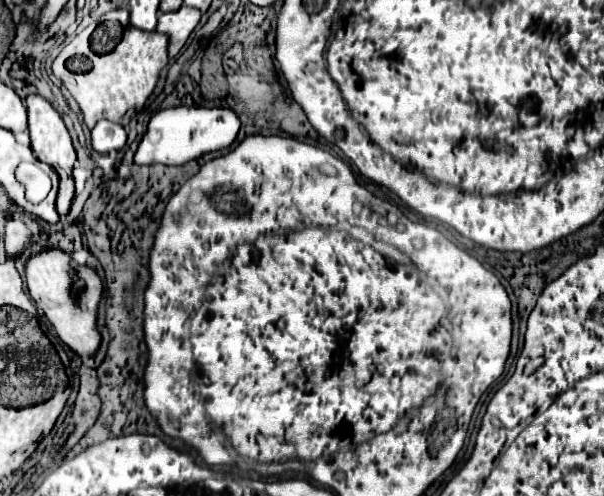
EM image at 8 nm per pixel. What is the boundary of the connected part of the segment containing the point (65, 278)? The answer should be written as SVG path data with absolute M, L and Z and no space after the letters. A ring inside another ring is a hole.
M45 249L39 253L31 253L25 263L25 275L27 275L27 289L33 301L43 309L49 323L55 327L59 339L69 345L73 353L79 357L95 357L101 345L101 333L97 327L97 313L99 313L99 301L103 295L103 281L97 275L95 269L81 265L81 271L77 271L79 277L85 281L85 289L79 295L79 303L75 307L75 291L71 289L71 277L67 271L67 255L59 249Z

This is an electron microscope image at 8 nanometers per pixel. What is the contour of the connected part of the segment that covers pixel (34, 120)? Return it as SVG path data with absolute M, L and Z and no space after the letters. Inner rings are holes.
M29 95L27 101L27 113L29 113L29 133L31 133L31 149L35 157L47 165L51 165L59 175L59 193L57 193L57 213L67 215L71 211L71 201L75 197L75 179L73 179L73 163L77 161L71 135L61 119L61 115L51 107L49 101L45 101L41 95Z

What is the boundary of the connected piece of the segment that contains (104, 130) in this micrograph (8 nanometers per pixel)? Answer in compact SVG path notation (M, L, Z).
M99 121L91 131L91 145L97 153L109 153L123 149L127 143L127 131L111 121Z

